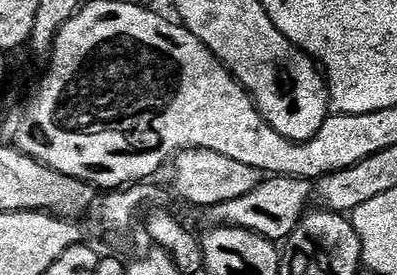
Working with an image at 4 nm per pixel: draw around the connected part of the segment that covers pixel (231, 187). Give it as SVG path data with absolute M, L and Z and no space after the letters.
M189 148L177 152L165 169L166 184L174 191L178 200L186 204L196 204L200 210L216 206L220 202L232 202L232 198L244 198L251 190L256 190L260 183L260 173L252 166L244 166L244 162L236 162L224 154L216 154L216 150Z

